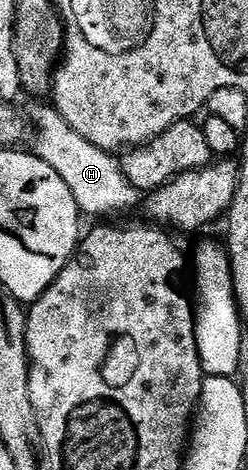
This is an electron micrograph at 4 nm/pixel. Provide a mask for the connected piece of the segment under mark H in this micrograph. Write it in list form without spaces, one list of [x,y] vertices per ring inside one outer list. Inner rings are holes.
[[[47,107],[45,114],[41,114],[37,118],[37,136],[35,138],[34,155],[37,155],[43,162],[53,167],[57,174],[62,176],[62,181],[69,186],[70,192],[79,204],[82,213],[89,214],[105,214],[108,211],[121,210],[123,208],[131,208],[139,198],[138,189],[132,187],[125,178],[120,161],[112,154],[101,150],[97,146],[93,146],[73,130],[71,126],[63,118],[54,107]]]

